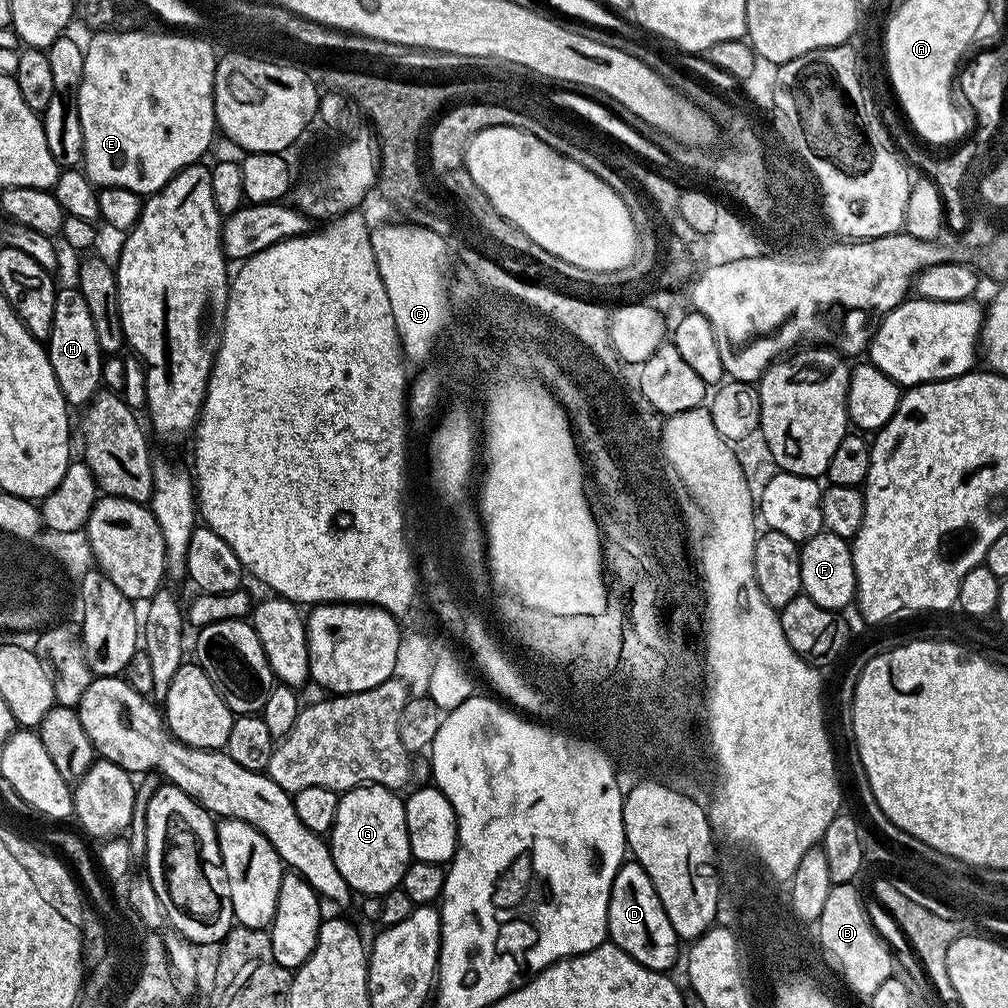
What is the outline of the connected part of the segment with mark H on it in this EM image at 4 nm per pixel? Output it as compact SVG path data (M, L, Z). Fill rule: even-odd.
M61 287L57 291L54 298L54 326L46 347L64 401L73 409L83 409L101 391L105 357L98 346L98 334L94 334L94 318L90 318L90 309L86 307L86 298L82 298L79 287Z

